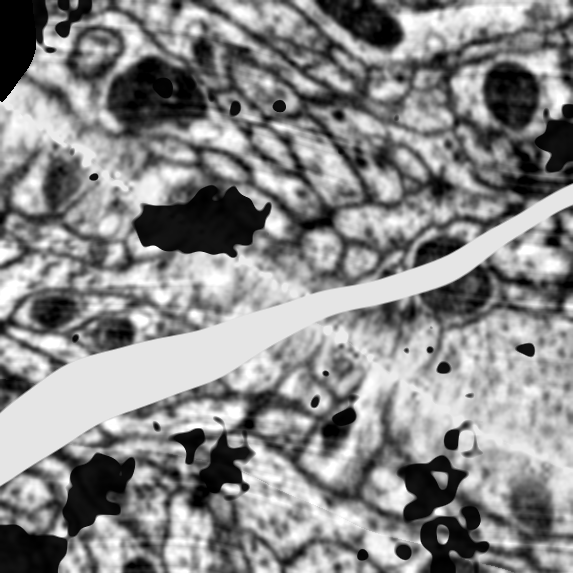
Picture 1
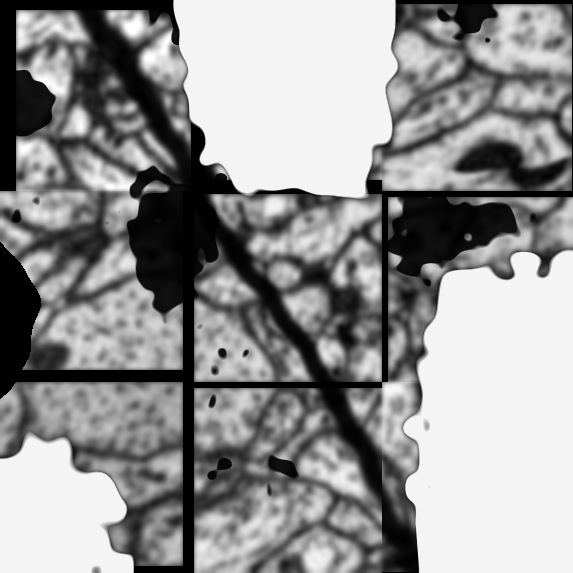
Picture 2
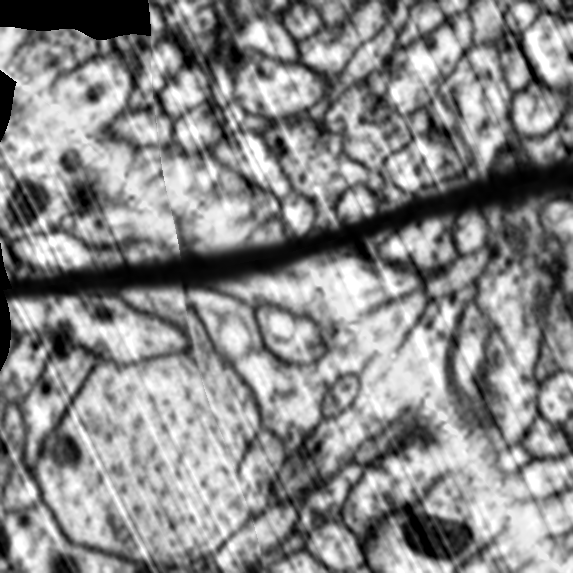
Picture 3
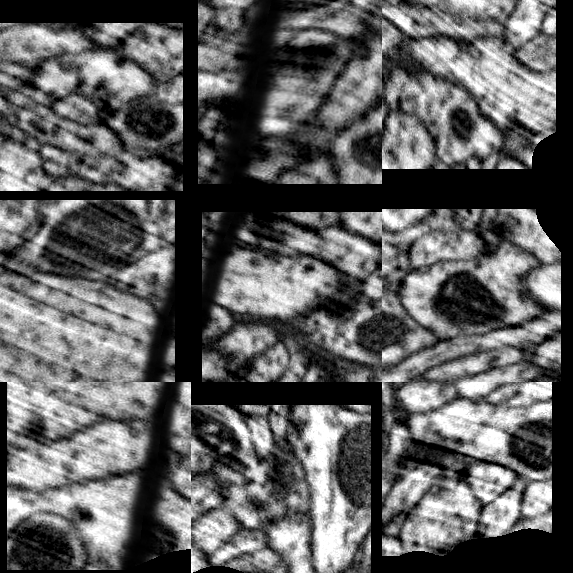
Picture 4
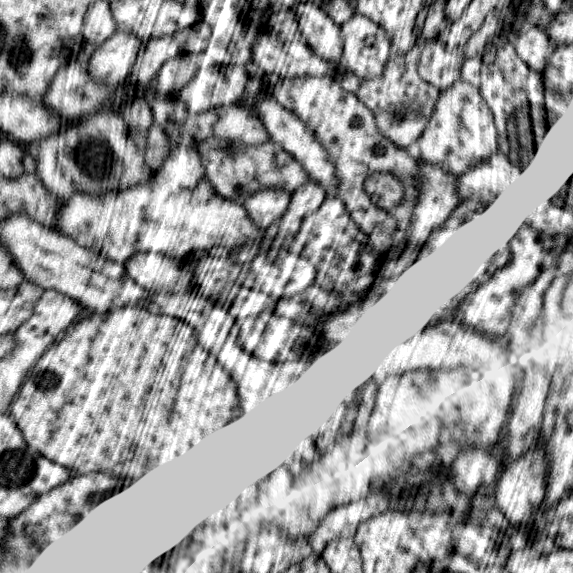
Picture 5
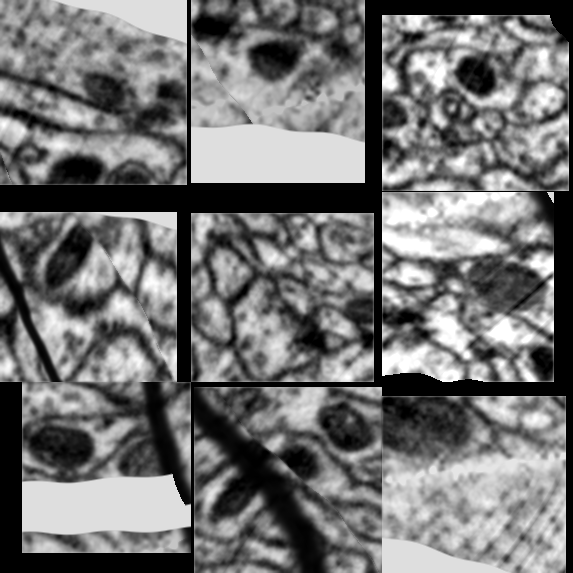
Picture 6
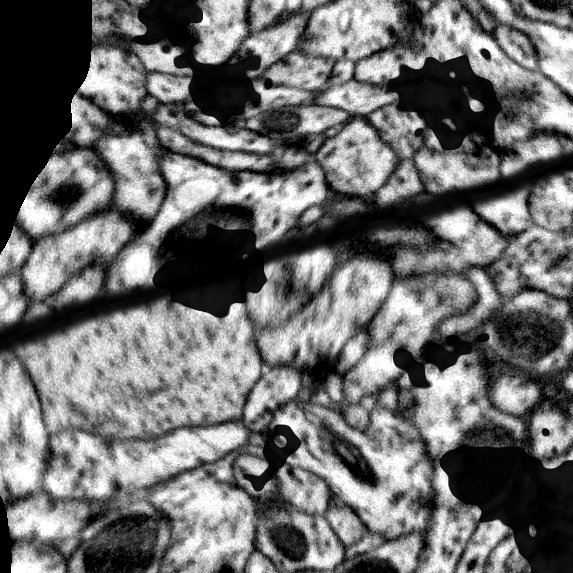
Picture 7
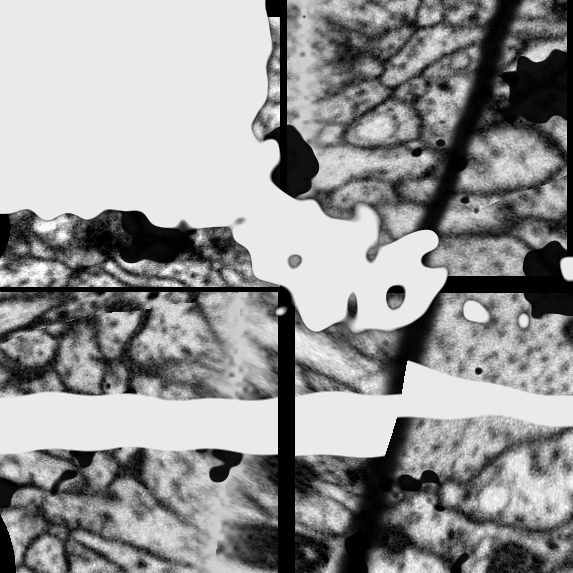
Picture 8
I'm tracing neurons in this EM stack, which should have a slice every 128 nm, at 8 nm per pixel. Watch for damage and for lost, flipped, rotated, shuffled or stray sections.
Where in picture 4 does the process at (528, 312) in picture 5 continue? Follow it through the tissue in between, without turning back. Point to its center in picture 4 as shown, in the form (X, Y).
(410, 149)

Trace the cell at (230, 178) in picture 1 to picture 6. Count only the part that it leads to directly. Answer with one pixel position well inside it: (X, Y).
(370, 524)

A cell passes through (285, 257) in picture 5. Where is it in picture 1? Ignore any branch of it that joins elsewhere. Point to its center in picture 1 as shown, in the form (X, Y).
(322, 245)

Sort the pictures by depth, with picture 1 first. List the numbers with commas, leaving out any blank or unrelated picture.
1, 6, 4, 7, 2, 8, 3, 5

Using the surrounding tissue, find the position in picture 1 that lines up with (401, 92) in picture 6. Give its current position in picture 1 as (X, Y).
(433, 124)

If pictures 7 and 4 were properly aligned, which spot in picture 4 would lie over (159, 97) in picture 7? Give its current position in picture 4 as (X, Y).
(24, 98)

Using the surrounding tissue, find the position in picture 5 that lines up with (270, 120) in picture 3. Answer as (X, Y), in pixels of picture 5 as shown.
(294, 82)

